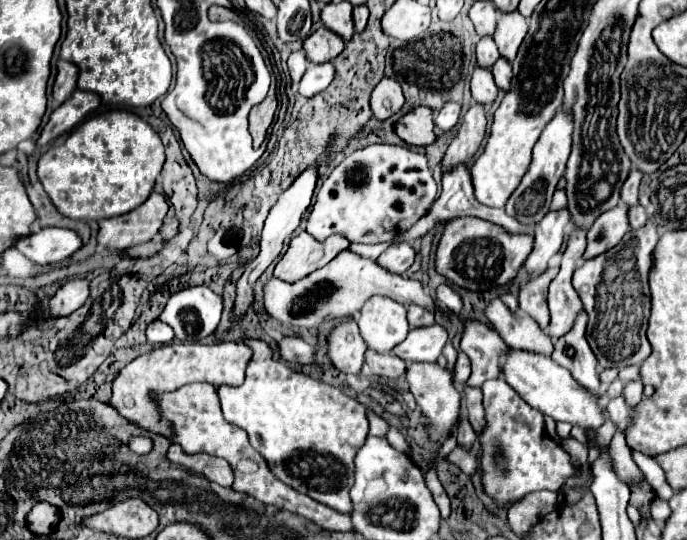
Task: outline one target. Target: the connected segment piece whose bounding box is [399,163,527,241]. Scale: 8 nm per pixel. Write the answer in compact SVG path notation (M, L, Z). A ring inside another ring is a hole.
M465 163L449 169L449 171L443 171L443 181L441 181L441 195L439 199L433 203L433 207L429 209L429 213L415 225L411 227L411 231L399 235L401 241L413 241L417 237L423 237L427 231L431 231L435 227L435 223L445 223L449 219L455 219L455 217L463 217L463 215L469 215L469 217L479 217L479 219L485 219L485 221L491 221L499 227L503 227L505 231L509 233L515 233L515 235L521 235L521 233L527 233L527 225L521 225L517 219L511 219L509 215L505 215L505 209L495 209L495 207L487 207L483 203L479 203L473 195L473 185L471 185L471 173L469 173L469 167Z

